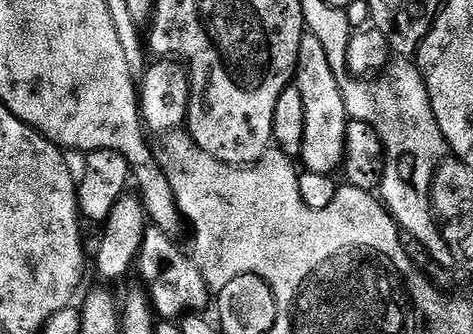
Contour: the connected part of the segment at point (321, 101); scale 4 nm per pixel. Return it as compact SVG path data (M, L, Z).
M312 32L305 33L299 46L299 62L316 62L316 70L312 70L312 74L308 74L308 66L304 66L304 74L296 71L294 79L295 89L300 89L297 90L298 96L304 105L304 147L300 153L302 159L304 158L303 169L331 175L334 170L341 169L346 155L340 150L340 142L347 144L350 119L343 100L342 82L335 71L328 74L328 78L316 78L320 70L328 70L332 66L326 48Z

